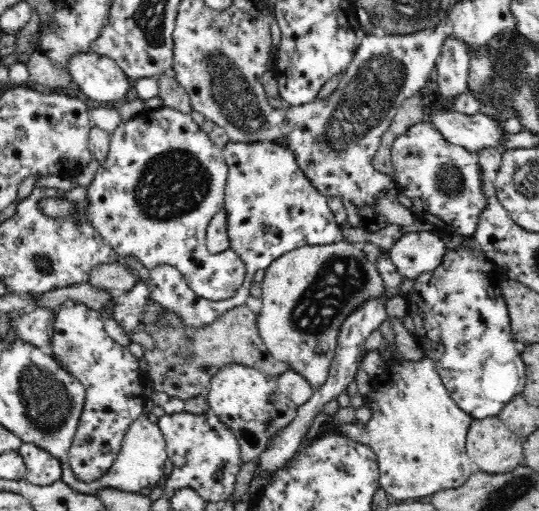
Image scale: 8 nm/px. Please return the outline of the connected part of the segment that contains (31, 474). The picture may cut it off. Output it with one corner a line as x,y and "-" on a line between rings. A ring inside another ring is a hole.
23,443
19,454
25,463
25,480
34,485
50,485
61,479
61,465
54,456
31,443

